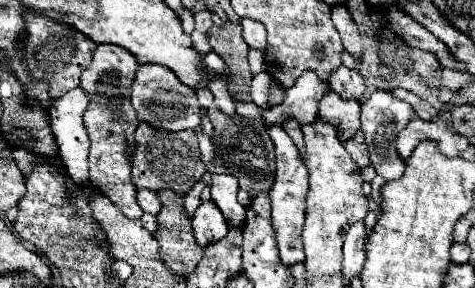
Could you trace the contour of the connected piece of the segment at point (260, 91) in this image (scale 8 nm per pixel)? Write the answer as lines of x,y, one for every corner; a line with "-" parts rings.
265,71
253,77
251,97
253,97
253,103
259,105
261,109
269,107
269,87
271,87
271,77

